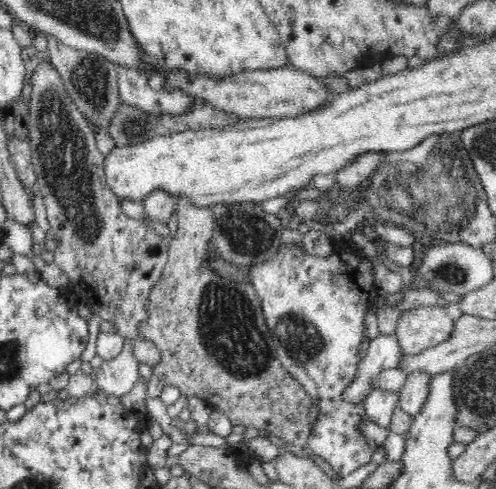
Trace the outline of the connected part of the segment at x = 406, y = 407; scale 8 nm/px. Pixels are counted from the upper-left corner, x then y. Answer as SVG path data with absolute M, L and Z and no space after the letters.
M414 372L407 374L399 396L399 407L412 417L419 414L427 402L429 396L429 386L431 376L428 373Z

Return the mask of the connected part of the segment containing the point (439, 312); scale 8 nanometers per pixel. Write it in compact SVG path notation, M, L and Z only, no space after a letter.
M418 306L406 310L398 318L394 333L398 337L402 353L414 355L450 338L454 324L445 306Z

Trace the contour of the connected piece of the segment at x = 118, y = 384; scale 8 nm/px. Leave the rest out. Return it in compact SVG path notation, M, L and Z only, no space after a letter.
M125 339L118 356L93 369L98 390L118 398L128 394L139 381L138 363L130 339Z

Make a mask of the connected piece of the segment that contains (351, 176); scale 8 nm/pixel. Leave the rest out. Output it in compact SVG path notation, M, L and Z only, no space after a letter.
M362 153L349 165L343 166L334 176L344 192L352 193L359 184L376 168L380 160L384 160L384 153Z

